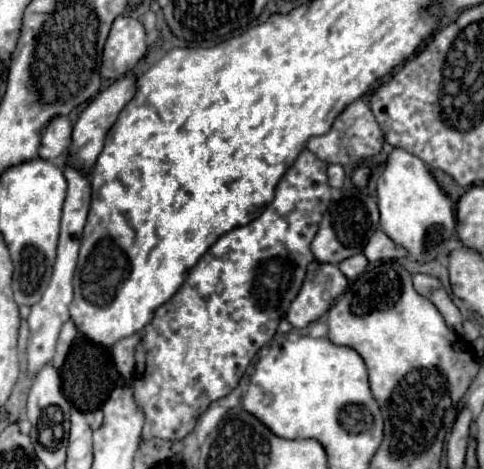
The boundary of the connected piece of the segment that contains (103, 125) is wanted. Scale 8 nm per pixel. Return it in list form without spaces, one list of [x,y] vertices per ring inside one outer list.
[[[124,76],[120,80],[116,80],[112,86],[108,86],[106,90],[102,90],[90,104],[88,108],[80,114],[78,122],[74,124],[74,132],[72,132],[72,144],[70,144],[70,164],[82,168],[84,172],[92,170],[92,164],[96,162],[98,154],[104,148],[104,138],[106,132],[112,128],[114,120],[118,118],[118,114],[122,112],[122,108],[130,102],[130,96],[134,96],[134,80],[138,80],[138,76]]]

